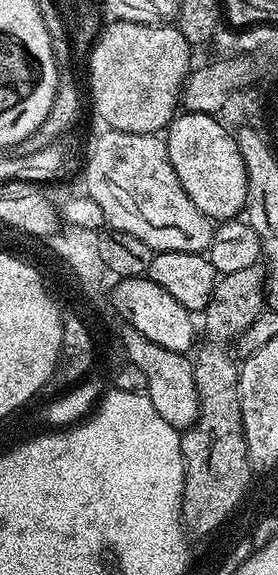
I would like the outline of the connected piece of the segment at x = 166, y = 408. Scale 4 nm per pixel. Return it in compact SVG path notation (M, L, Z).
M132 329L128 332L128 349L135 355L134 364L142 374L146 374L146 394L150 402L154 402L154 410L164 421L170 422L178 430L189 428L198 418L198 390L192 373L193 361L183 352L166 350L166 346L158 346L150 342L138 330Z

